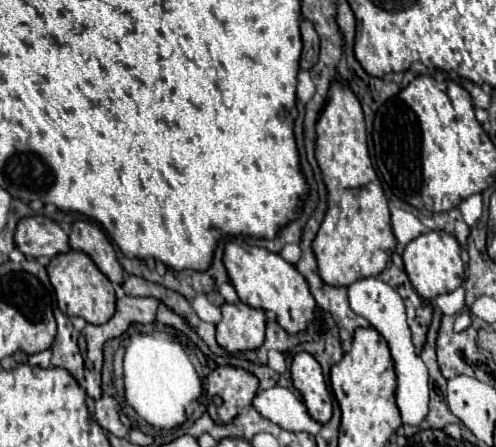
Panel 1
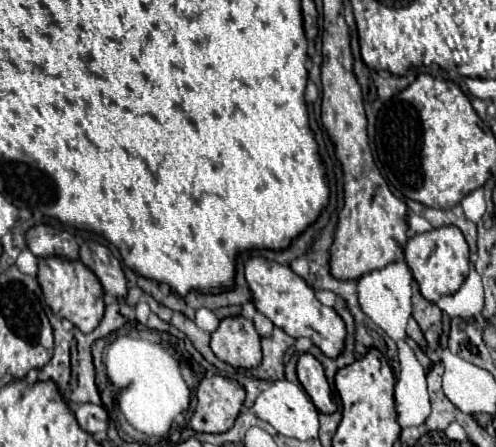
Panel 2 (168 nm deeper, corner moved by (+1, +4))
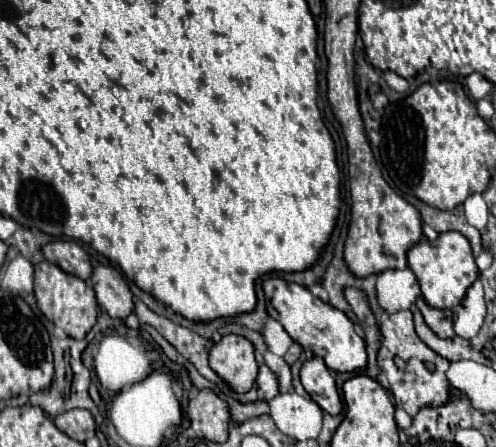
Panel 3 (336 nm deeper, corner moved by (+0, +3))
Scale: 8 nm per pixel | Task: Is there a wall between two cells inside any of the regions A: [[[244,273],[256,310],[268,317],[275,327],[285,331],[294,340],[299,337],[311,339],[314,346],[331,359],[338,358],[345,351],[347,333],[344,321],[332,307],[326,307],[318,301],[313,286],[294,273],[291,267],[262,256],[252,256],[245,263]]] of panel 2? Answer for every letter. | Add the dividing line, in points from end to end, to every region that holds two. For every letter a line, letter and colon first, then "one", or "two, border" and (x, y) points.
A: one

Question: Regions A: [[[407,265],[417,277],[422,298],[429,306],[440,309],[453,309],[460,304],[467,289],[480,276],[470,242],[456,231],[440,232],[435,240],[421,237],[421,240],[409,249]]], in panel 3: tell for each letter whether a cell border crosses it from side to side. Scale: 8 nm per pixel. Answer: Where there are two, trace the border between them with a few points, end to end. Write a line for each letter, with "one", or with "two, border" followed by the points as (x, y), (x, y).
A: one

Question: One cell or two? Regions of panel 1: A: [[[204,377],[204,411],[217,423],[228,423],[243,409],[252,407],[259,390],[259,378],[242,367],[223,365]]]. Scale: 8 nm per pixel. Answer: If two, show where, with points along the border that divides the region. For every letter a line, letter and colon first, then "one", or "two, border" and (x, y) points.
A: one

